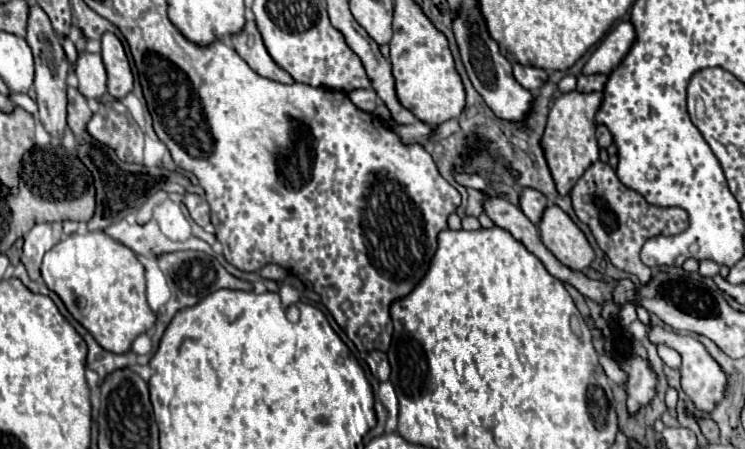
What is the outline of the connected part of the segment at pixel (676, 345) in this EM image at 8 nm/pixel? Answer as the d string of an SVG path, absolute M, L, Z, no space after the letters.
M637 307L637 315L639 315L639 321L647 327L649 341L653 345L673 347L681 355L681 389L685 391L687 397L693 399L695 407L701 413L711 413L715 409L715 405L725 397L725 389L727 389L727 375L721 369L721 365L709 355L705 345L701 341L697 341L695 337L691 337L691 335L677 335L675 331L667 331L661 325L651 325L649 323L649 313L643 311L643 307Z

